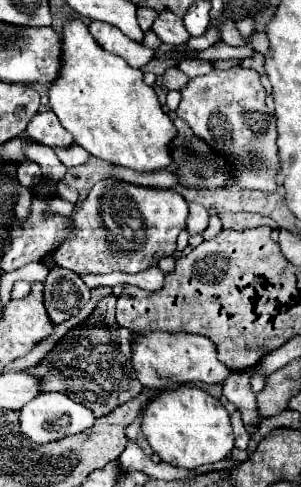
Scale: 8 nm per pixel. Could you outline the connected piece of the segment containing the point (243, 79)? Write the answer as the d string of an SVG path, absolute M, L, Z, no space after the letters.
M230 68L230 70L214 70L206 76L192 78L190 84L182 90L182 102L176 110L176 114L188 122L192 132L200 140L208 144L210 150L216 150L216 154L224 154L224 160L230 162L230 174L228 188L240 188L240 190L260 190L260 192L276 192L276 176L278 176L278 148L276 148L276 122L274 116L268 114L268 108L264 104L266 92L260 84L260 74L246 68Z

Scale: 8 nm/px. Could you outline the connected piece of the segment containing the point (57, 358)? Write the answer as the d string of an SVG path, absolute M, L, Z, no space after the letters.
M84 322L66 334L66 338L42 360L40 366L30 368L30 374L36 374L42 390L62 392L68 398L82 402L94 412L96 418L106 416L120 404L128 402L142 392L140 380L132 370L132 348L130 348L130 330L120 328L118 324L108 326L90 326Z

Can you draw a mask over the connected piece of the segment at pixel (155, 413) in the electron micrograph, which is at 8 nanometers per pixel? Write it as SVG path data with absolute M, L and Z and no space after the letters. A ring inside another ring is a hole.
M178 386L176 390L166 390L158 394L142 414L142 432L162 462L188 470L196 470L200 466L220 462L234 450L234 432L230 426L230 414L216 398L194 386Z

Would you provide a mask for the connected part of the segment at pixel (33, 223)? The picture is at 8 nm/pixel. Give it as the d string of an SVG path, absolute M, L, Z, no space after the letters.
M32 198L32 214L26 220L24 234L12 240L10 250L2 258L4 272L18 270L28 262L40 262L44 256L54 252L60 242L68 236L70 220L66 216L48 216L44 218L44 208L50 198Z

